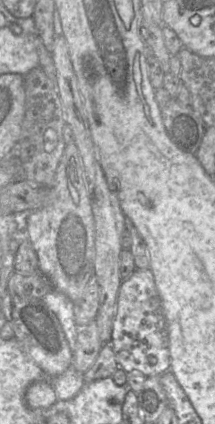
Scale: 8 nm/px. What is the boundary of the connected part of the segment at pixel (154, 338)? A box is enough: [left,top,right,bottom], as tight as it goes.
[110,269,170,377]

